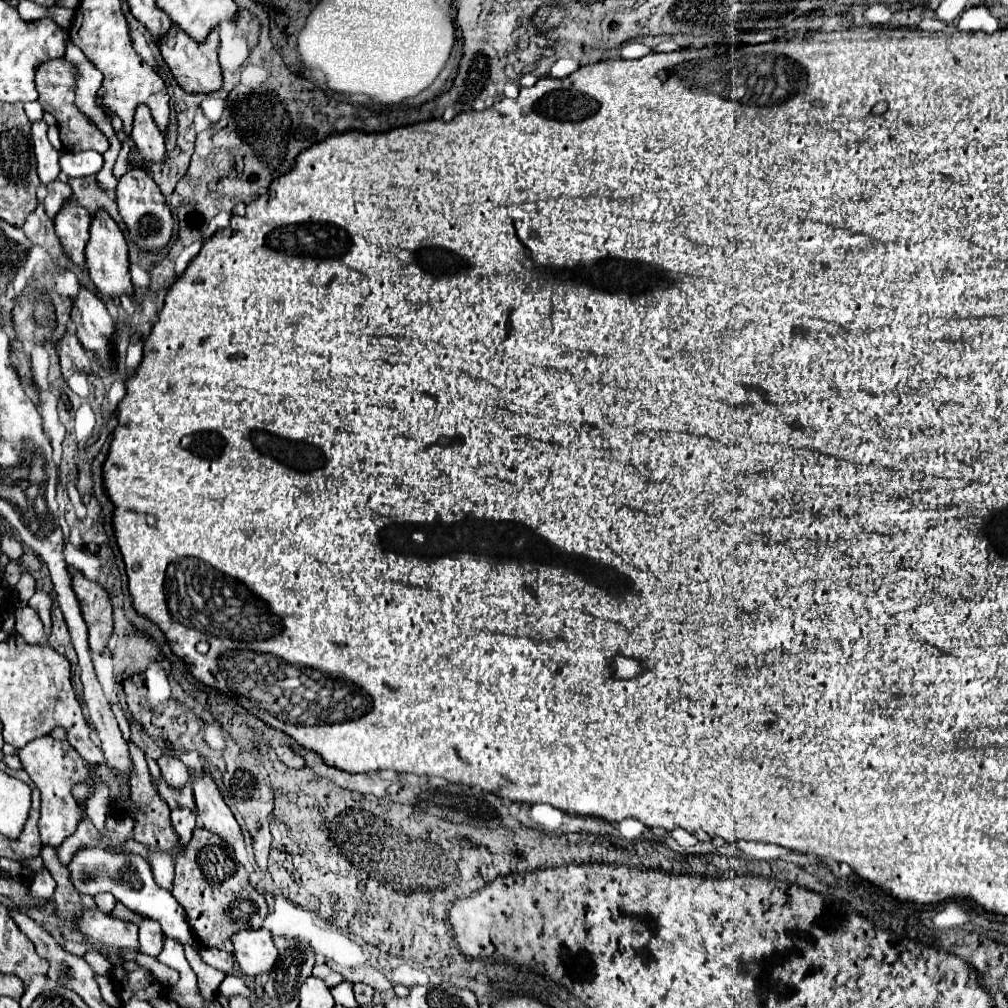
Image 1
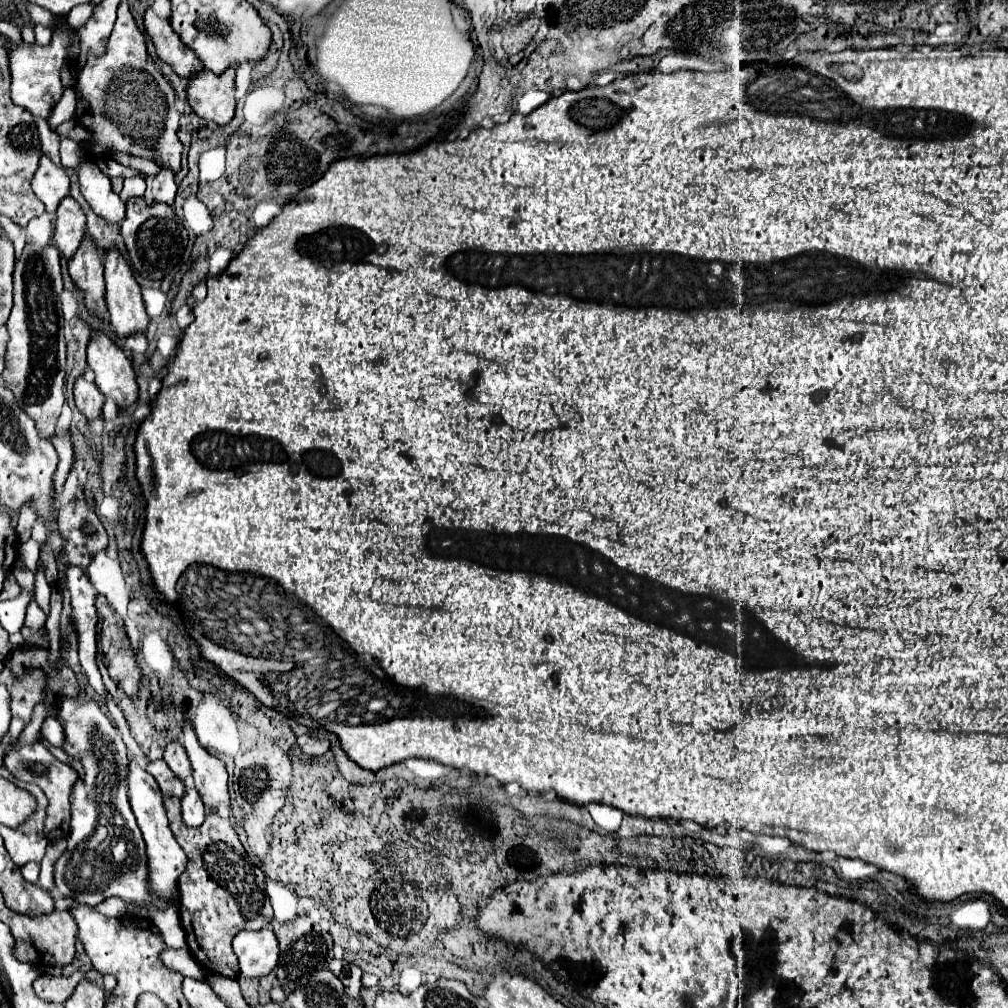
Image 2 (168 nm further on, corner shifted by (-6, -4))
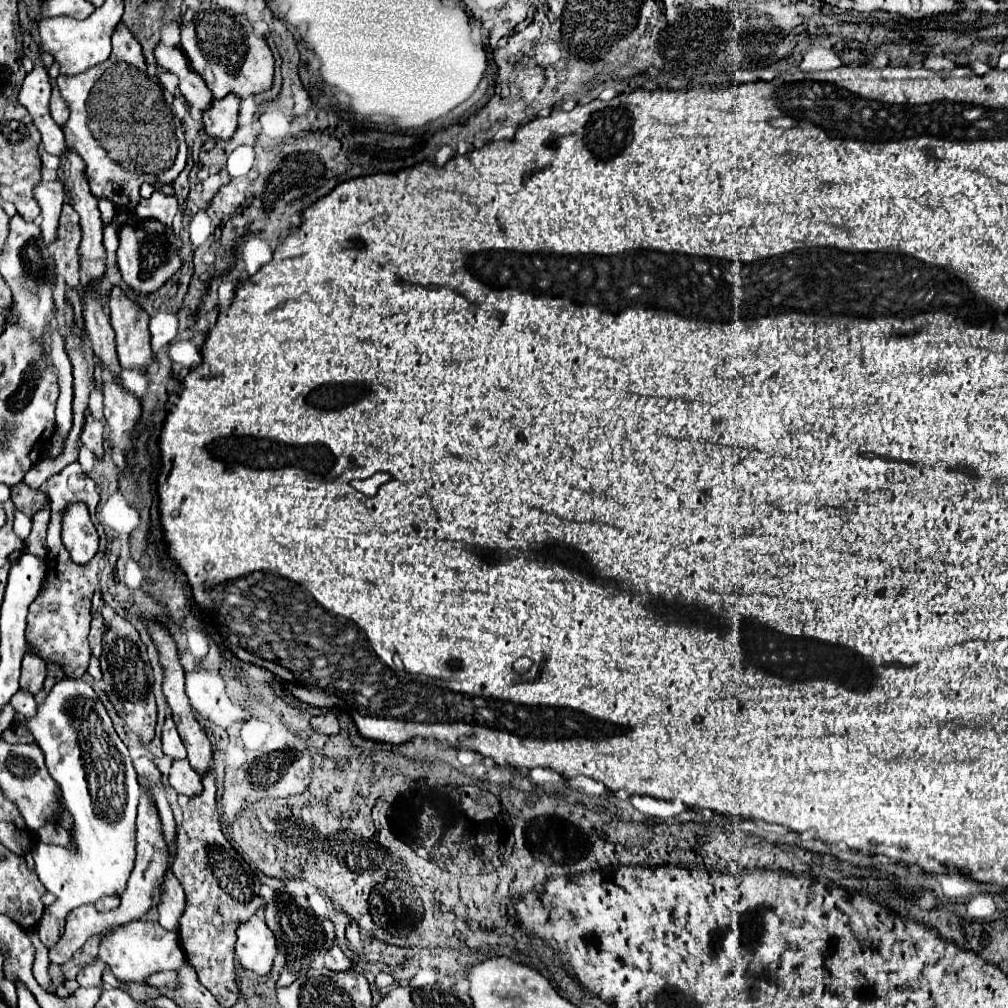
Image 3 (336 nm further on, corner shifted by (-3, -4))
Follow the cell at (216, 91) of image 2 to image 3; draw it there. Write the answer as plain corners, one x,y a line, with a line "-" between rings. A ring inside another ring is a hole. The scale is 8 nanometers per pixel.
224,97
222,101
212,101
212,109
208,109
202,115
206,133
210,137
224,141
232,139
238,121
238,109
240,109
238,97

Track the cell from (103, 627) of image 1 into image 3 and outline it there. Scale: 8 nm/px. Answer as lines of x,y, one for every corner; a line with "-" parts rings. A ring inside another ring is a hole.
112,607
102,609
106,633
102,639
102,655
100,669
104,681
104,693
116,709
116,715
126,723
126,729
132,731
144,745
154,739
156,729
156,699
152,693
154,673
146,655
146,645
140,641
138,631
130,621
120,617

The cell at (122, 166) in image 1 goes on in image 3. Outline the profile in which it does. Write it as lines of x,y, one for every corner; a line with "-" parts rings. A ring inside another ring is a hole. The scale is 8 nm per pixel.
106,198
98,199
98,207
101,212
101,218
104,224
108,224
115,214
115,207
111,201

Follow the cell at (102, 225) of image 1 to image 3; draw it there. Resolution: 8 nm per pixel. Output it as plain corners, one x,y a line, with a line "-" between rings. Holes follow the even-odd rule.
118,287
112,291
108,305
112,329
116,331
116,351
122,369
146,369
154,359
148,331
150,317

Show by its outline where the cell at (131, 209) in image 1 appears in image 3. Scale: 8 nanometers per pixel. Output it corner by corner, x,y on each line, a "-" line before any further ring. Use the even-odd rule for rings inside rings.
140,221
136,227
126,225
120,231
120,247
116,251
118,269
126,285
136,295
156,293
182,267
178,245
180,245
180,237
160,221

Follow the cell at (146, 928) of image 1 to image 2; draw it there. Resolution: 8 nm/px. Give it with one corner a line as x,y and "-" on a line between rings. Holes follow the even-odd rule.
163,949
159,959
163,961
165,967
181,973
183,977
191,977
191,979
203,979
205,977
205,967
199,965
195,961
195,957
189,953
189,949

